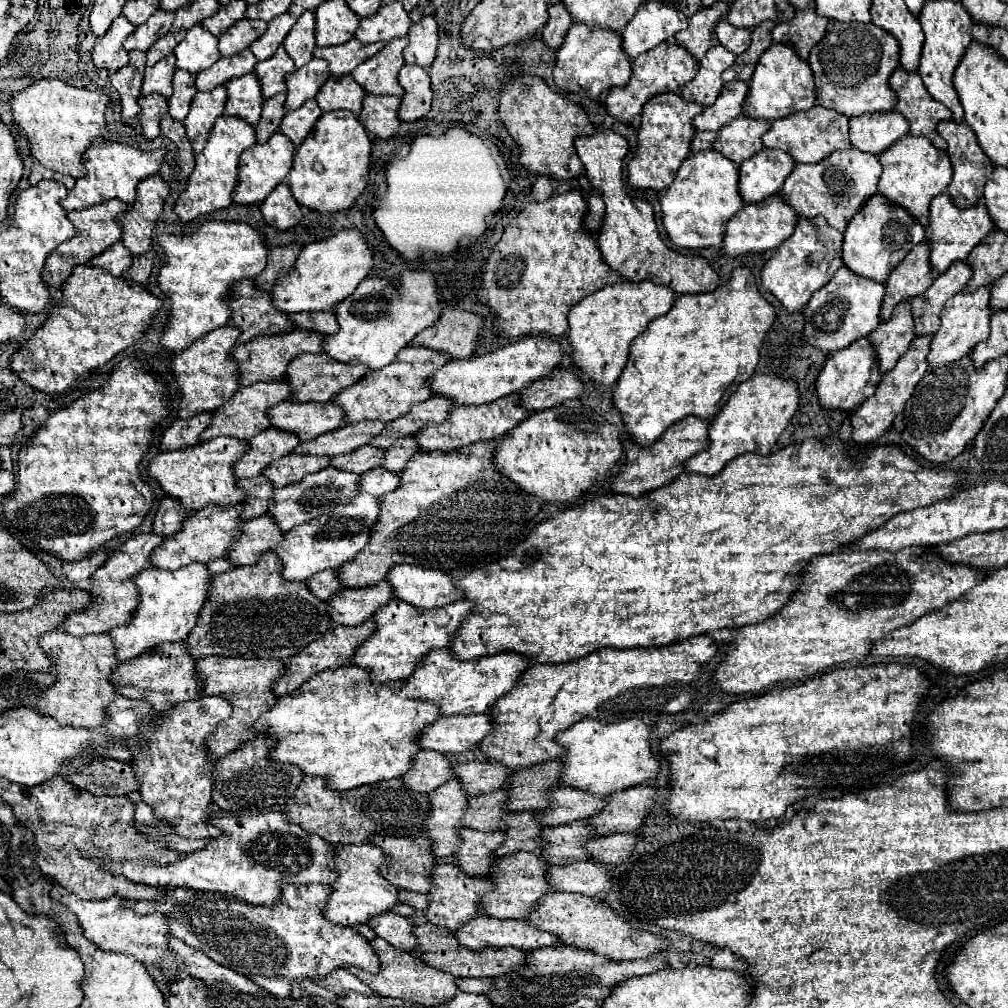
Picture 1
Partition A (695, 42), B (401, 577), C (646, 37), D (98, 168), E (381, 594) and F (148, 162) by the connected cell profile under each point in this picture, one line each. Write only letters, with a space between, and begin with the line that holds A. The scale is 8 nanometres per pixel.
A
B
C
D F
E

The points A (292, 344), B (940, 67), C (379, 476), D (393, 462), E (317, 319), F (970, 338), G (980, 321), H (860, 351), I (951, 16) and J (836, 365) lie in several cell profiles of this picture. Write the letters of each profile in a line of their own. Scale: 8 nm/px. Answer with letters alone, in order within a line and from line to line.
A
B I
C
D
E
F G
H J

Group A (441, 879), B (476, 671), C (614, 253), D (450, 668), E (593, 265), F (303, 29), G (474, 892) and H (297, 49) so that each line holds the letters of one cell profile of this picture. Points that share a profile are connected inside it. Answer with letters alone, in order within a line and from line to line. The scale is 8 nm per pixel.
A G
B D
C
E
F H

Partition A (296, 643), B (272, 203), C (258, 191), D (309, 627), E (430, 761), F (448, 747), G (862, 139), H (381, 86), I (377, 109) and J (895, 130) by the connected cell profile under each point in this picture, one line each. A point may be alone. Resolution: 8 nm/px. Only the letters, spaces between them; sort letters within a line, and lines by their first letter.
A D
B
C
E
F
G J
H
I

